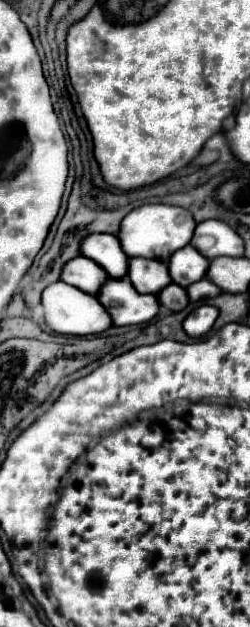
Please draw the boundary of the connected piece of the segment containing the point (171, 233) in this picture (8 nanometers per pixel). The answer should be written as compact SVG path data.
M146 203L146 205L132 209L122 219L118 239L120 239L122 249L130 257L150 257L150 259L168 261L174 251L178 251L190 243L194 229L196 229L196 221L188 209L164 205L164 203Z

